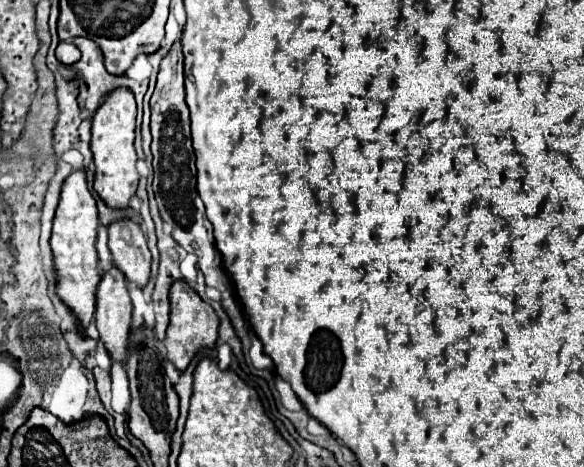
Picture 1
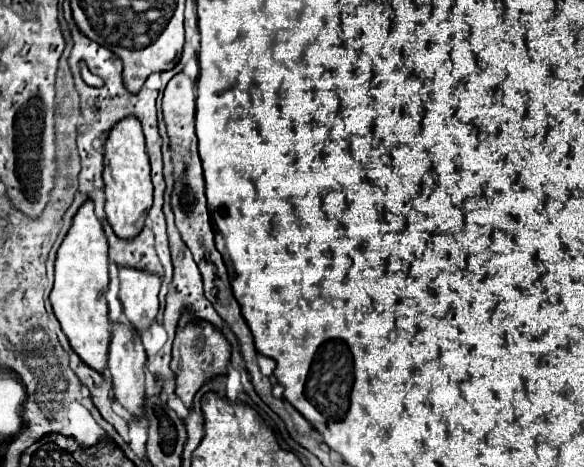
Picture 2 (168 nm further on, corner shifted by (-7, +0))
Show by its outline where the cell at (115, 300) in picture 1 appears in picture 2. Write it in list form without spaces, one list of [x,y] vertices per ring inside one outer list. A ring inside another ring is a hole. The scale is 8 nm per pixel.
[[[128,321],[112,323],[112,341],[110,341],[110,351],[108,351],[108,367],[110,367],[112,383],[114,383],[114,397],[134,417],[142,415],[142,403],[144,403],[144,363],[146,363],[146,351],[142,347],[140,333]]]

